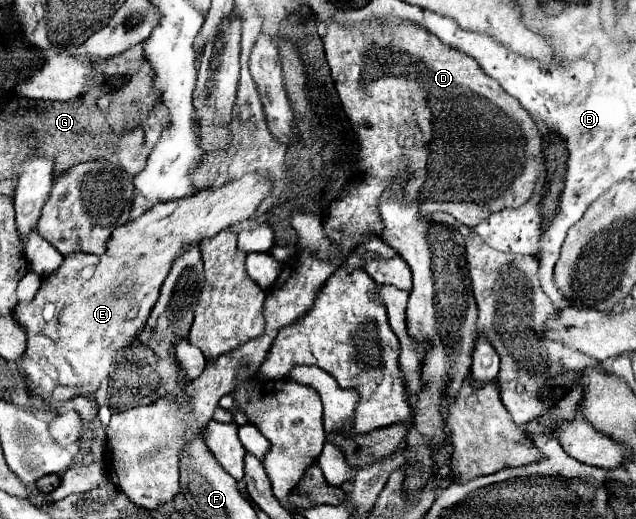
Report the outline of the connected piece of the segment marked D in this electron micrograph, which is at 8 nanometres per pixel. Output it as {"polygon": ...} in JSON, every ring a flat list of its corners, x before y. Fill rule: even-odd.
{"polygon":[[328,21,322,41,342,109,356,133,362,171,362,179,330,203,324,221,324,231,330,241,342,249,342,257,348,257,358,245,366,243,366,239,382,235,378,203,390,183,394,183,398,167,410,167,406,199,418,203,422,217,444,211,462,225,476,227,488,215,504,207,520,207,530,199,544,163,538,127,518,99,488,77,470,55,444,45,424,27,412,23,364,23,360,27,344,27]]}

